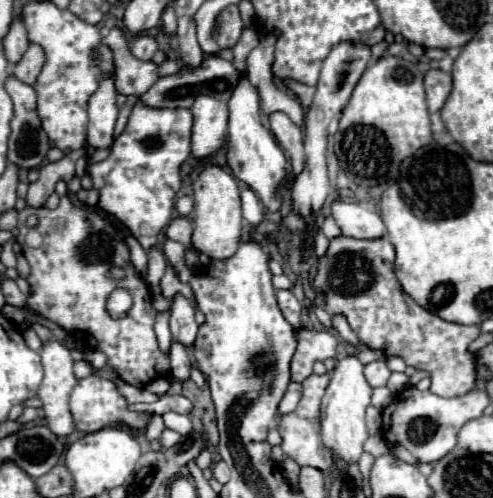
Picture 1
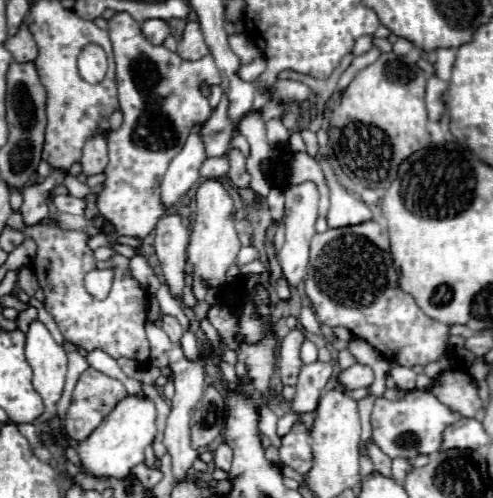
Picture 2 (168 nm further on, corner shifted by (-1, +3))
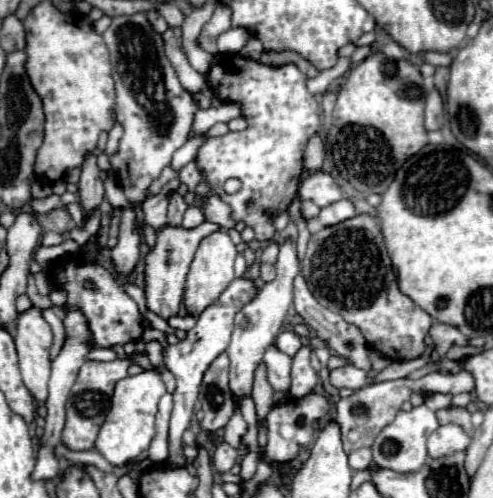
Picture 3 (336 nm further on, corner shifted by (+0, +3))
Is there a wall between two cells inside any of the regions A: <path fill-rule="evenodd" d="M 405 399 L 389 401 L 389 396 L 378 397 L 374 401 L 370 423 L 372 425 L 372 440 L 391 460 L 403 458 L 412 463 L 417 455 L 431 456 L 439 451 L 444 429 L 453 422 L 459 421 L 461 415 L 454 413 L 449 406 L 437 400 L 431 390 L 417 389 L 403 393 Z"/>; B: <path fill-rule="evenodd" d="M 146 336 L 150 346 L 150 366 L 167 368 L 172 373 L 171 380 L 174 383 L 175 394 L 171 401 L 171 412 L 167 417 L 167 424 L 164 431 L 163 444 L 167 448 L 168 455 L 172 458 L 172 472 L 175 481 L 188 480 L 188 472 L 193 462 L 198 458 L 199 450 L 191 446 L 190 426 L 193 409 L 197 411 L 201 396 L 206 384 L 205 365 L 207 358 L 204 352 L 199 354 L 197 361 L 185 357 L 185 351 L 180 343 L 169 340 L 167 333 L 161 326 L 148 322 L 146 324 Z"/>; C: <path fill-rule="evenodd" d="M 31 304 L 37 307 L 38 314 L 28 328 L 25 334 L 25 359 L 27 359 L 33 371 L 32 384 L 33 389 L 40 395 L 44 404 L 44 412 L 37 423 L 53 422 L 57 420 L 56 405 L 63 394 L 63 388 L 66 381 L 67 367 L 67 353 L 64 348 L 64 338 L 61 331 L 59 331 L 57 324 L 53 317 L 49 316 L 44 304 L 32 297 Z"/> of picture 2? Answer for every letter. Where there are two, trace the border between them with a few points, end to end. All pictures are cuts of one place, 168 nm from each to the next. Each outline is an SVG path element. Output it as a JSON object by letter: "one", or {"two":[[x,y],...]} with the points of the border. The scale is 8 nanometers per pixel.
{"A":"one","B":"one","C":{"two":[[36,320],[50,332],[56,342],[63,346]]}}

